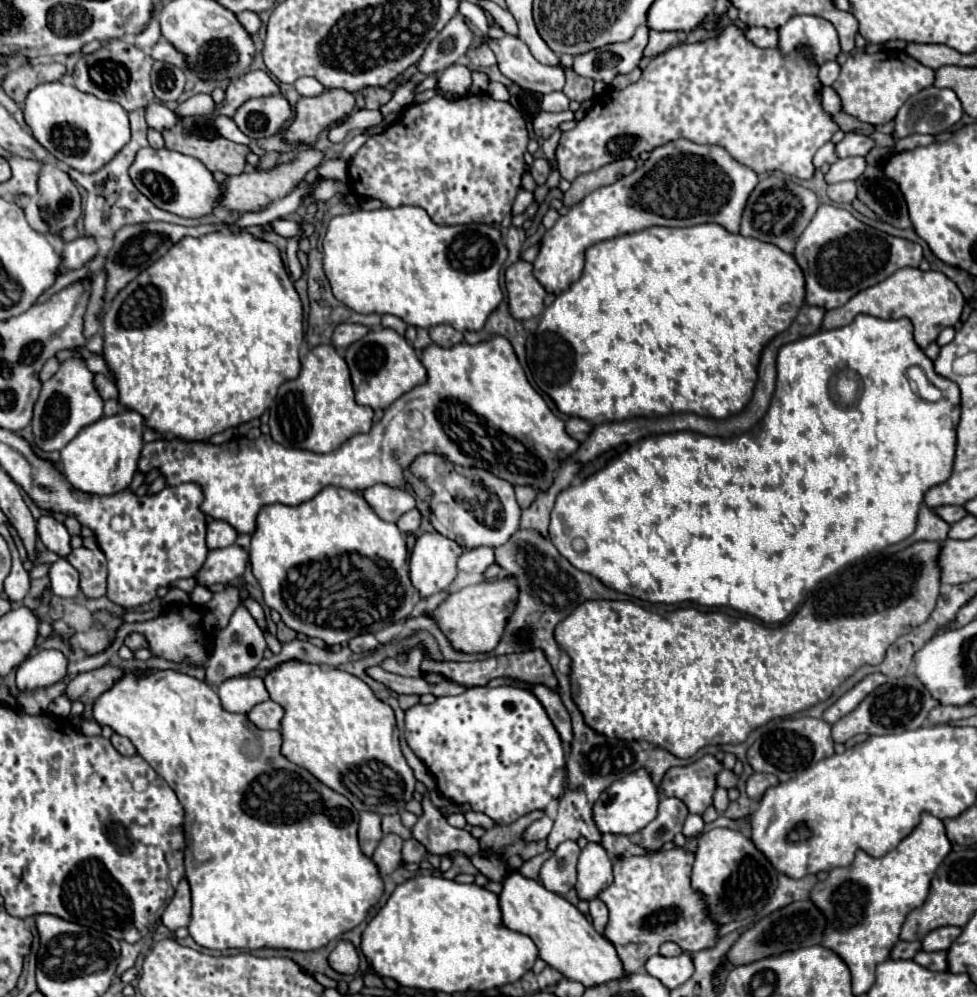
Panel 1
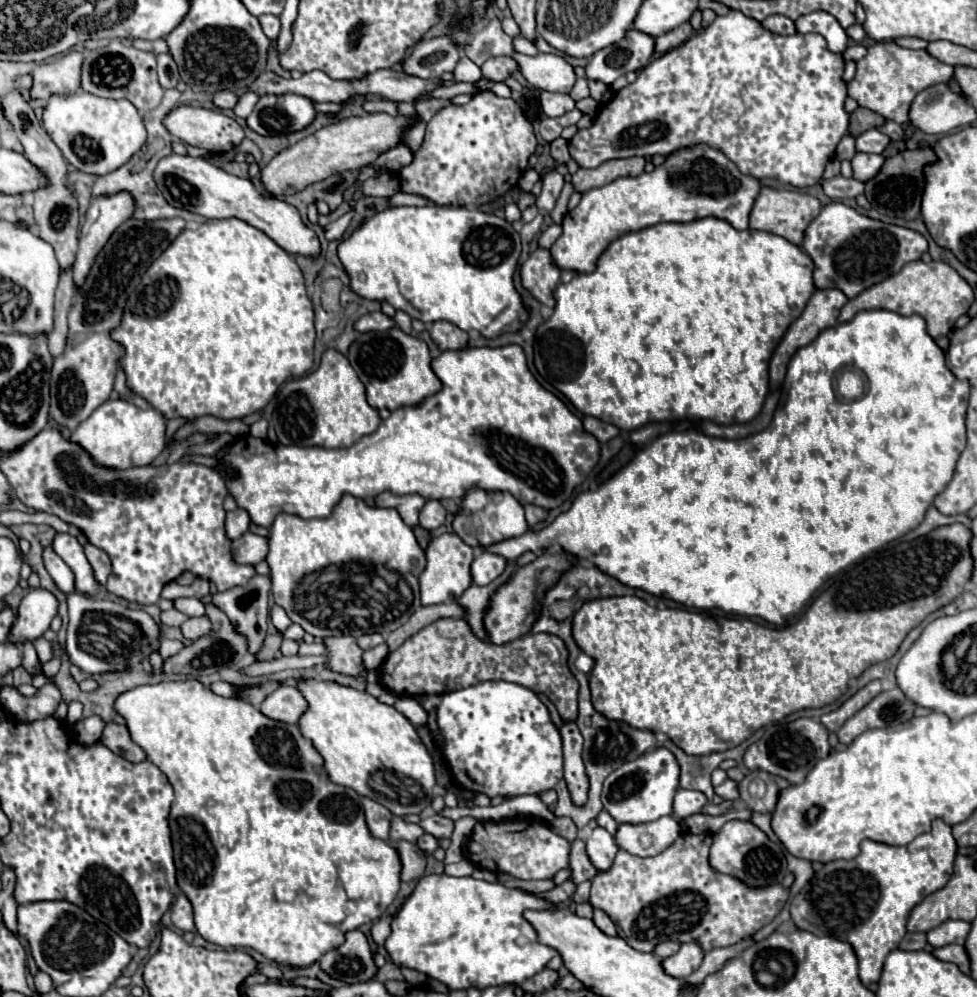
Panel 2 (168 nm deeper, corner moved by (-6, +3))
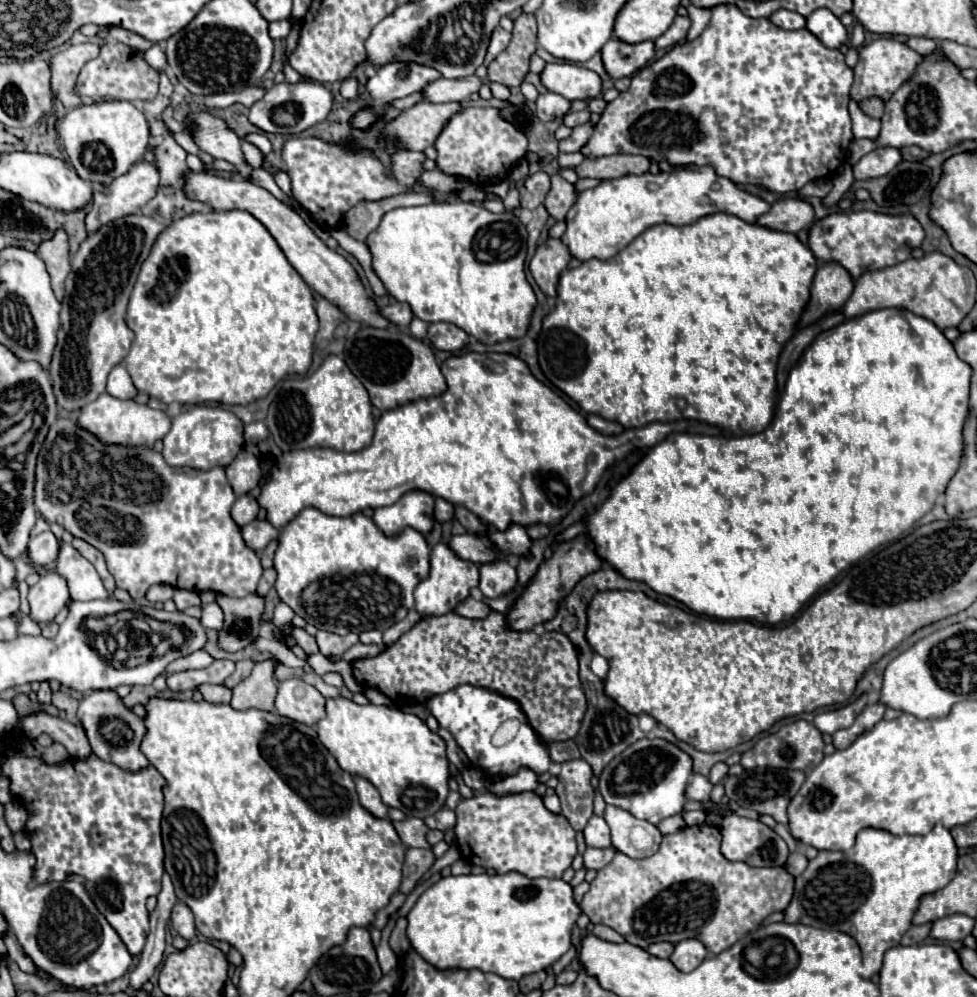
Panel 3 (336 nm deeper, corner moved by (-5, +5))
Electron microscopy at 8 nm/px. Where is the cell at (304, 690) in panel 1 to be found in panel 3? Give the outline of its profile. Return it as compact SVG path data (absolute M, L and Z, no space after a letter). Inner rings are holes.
M345 697L327 699L327 715L315 723L319 741L341 769L371 781L387 807L401 809L407 817L425 819L437 813L449 795L449 761L441 737L411 713L385 705L357 705Z

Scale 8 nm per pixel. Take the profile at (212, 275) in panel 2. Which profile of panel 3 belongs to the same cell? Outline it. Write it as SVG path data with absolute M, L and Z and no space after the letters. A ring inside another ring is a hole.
M211 211L211 213L193 213L189 217L173 221L155 241L151 255L141 267L139 279L135 283L135 289L129 299L127 307L127 327L135 333L133 345L129 355L123 359L125 369L129 371L135 387L141 393L147 393L149 397L159 399L161 403L169 405L173 401L181 405L203 405L203 403L223 403L223 405L249 405L257 399L267 397L267 393L285 377L285 375L303 375L311 367L311 355L313 355L313 339L317 333L317 315L315 315L315 301L313 291L303 281L303 277L293 269L293 265L283 255L277 241L271 237L271 233L247 211Z

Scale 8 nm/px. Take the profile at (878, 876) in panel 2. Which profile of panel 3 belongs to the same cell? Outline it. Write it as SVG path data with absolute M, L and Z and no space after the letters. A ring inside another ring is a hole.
M935 825L927 835L895 837L881 829L863 829L857 843L849 851L819 851L809 867L795 879L795 895L785 909L785 923L803 923L827 931L843 931L851 935L863 953L863 977L871 979L883 965L887 949L897 947L903 933L911 927L911 919L919 901L927 893L943 889L955 875L957 847L951 833L943 825Z

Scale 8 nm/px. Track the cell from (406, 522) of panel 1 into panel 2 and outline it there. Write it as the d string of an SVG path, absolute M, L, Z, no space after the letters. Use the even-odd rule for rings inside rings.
M428 501L422 511L420 511L420 527L424 529L438 529L440 525L444 525L446 521L446 509L442 507L442 503L438 501Z

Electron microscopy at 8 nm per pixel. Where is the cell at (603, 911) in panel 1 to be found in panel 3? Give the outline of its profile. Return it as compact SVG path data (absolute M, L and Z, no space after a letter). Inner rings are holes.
M595 925L595 927L593 927L593 935L597 935L599 939L605 939L605 941L613 941L613 943L625 941L623 935L619 935L617 931L613 931L613 929L607 927L607 925Z

